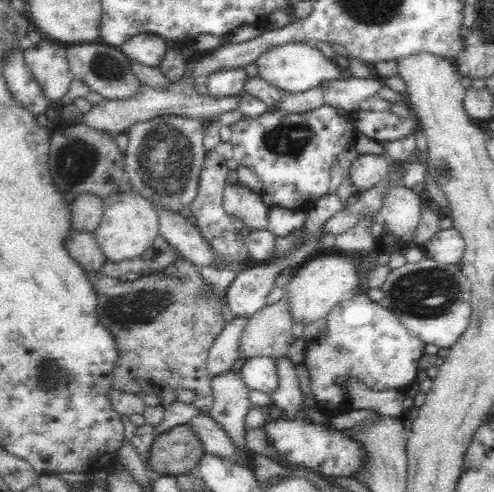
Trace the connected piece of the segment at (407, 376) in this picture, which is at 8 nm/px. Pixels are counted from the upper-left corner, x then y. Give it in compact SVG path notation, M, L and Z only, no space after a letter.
M359 291L350 295L349 298L342 300L338 305L336 305L325 317L326 319L326 328L327 332L325 332L321 336L316 336L309 340L306 346L306 352L304 352L304 360L303 364L306 366L306 370L308 371L308 376L310 380L310 388L311 392L316 400L316 408L326 416L334 416L342 412L346 412L348 410L352 410L349 408L349 402L347 402L347 392L345 392L345 380L350 376L354 376L354 380L360 381L364 383L364 385L370 387L372 390L388 390L388 389L402 389L404 391L414 383L418 372L418 360L422 358L422 355L425 354L424 346L426 343L421 341L418 337L414 336L399 320L398 317L388 308L382 306L378 302L372 302L369 296L365 294L365 292Z

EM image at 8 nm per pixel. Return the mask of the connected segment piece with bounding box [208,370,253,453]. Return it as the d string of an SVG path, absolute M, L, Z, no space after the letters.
M226 371L211 379L213 405L208 414L226 431L228 438L239 452L246 452L244 418L253 406L248 397L249 388L241 374Z

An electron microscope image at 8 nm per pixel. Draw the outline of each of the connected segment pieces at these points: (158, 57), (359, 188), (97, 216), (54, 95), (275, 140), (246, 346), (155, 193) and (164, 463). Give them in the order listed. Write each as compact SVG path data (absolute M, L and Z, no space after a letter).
M141 33L124 42L118 49L131 60L144 66L158 68L169 44L160 36Z
M376 154L360 155L350 166L350 182L355 188L355 194L370 190L372 186L386 179L390 163Z
M90 192L76 195L71 204L71 226L72 228L93 233L102 220L103 198Z
M43 38L36 46L25 50L24 59L50 104L55 105L66 96L75 77L64 44Z
M322 105L303 113L283 114L268 110L258 118L243 116L231 128L234 160L239 166L252 169L263 184L263 192L272 195L274 205L308 211L324 194L330 192L330 169L337 156L352 146L356 134L353 113L344 109Z
M285 294L276 304L266 305L252 316L239 336L237 358L286 355L295 339L291 331L294 319L290 313L289 297Z
M162 115L130 126L124 132L129 142L125 152L125 186L152 204L156 201L172 211L189 206L197 197L199 176L204 167L205 126L206 122L178 115Z
M181 424L154 437L147 454L147 468L160 475L186 475L196 469L203 454L197 434L189 424Z

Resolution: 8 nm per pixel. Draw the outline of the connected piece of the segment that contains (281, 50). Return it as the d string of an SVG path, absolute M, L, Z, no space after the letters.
M290 42L290 44L272 46L270 50L262 52L255 63L258 67L259 78L266 80L272 87L276 87L282 92L292 94L317 88L329 78L340 78L340 74L343 72L334 60L327 60L322 52L310 43Z

